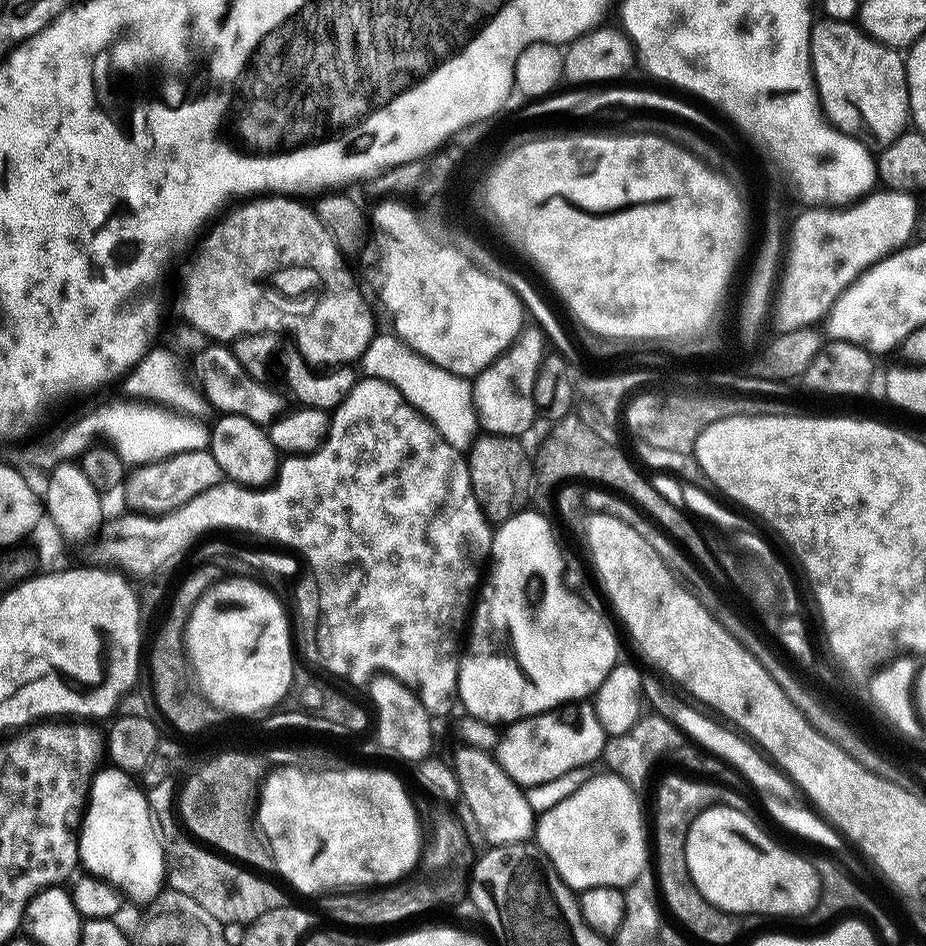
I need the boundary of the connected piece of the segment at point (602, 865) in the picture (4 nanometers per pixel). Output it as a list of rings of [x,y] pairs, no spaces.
[[[611,774],[592,775],[581,788],[574,790],[574,794],[570,794],[570,798],[562,798],[562,802],[558,802],[558,806],[554,806],[550,810],[539,813],[538,819],[534,824],[534,840],[540,849],[546,854],[546,858],[554,866],[554,870],[558,870],[558,874],[567,884],[572,887],[577,893],[582,893],[587,888],[594,886],[610,886],[611,888],[619,888],[621,890],[628,887],[630,884],[635,884],[641,879],[640,876],[644,872],[644,867],[649,867],[650,864],[650,832],[644,829],[644,812],[640,809],[640,800],[637,789],[631,788],[620,776]]]

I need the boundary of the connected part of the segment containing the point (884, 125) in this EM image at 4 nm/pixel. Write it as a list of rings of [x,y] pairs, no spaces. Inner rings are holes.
[[[820,18],[812,26],[810,50],[820,107],[837,130],[876,150],[906,131],[910,124],[908,69],[897,49],[879,44],[855,23]]]

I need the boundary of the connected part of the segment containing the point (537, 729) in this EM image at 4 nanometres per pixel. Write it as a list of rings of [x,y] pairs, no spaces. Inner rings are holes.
[[[576,702],[567,710],[543,712],[537,716],[528,716],[524,720],[516,720],[507,725],[499,737],[499,743],[494,749],[494,755],[508,777],[525,789],[536,784],[550,782],[550,778],[558,778],[566,774],[566,770],[574,770],[578,766],[592,766],[603,757],[606,733],[602,730],[602,722],[598,722],[596,709],[591,703]]]

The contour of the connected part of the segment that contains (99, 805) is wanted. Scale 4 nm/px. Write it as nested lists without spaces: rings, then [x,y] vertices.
[[[115,766],[101,767],[92,779],[88,807],[84,810],[84,819],[80,826],[80,864],[87,875],[105,880],[127,899],[129,896],[134,903],[147,906],[160,895],[166,884],[164,847],[160,845],[160,833],[152,818],[145,789],[140,789],[132,780],[135,779],[129,773]]]

